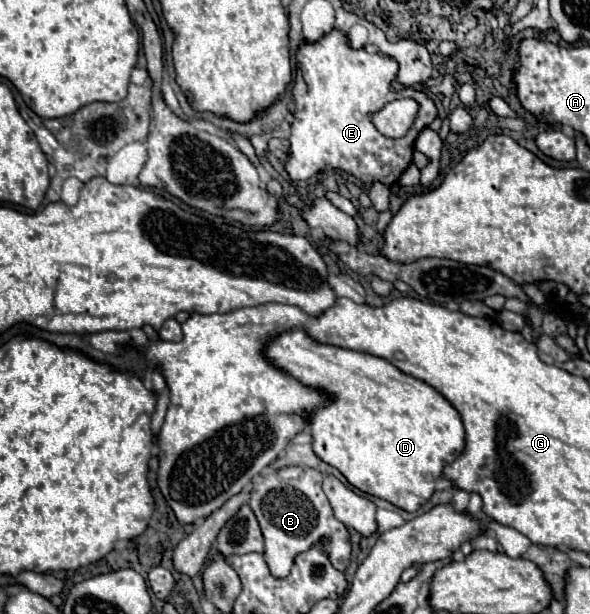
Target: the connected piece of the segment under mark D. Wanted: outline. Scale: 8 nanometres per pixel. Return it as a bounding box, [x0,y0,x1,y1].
[266,329,464,513]

